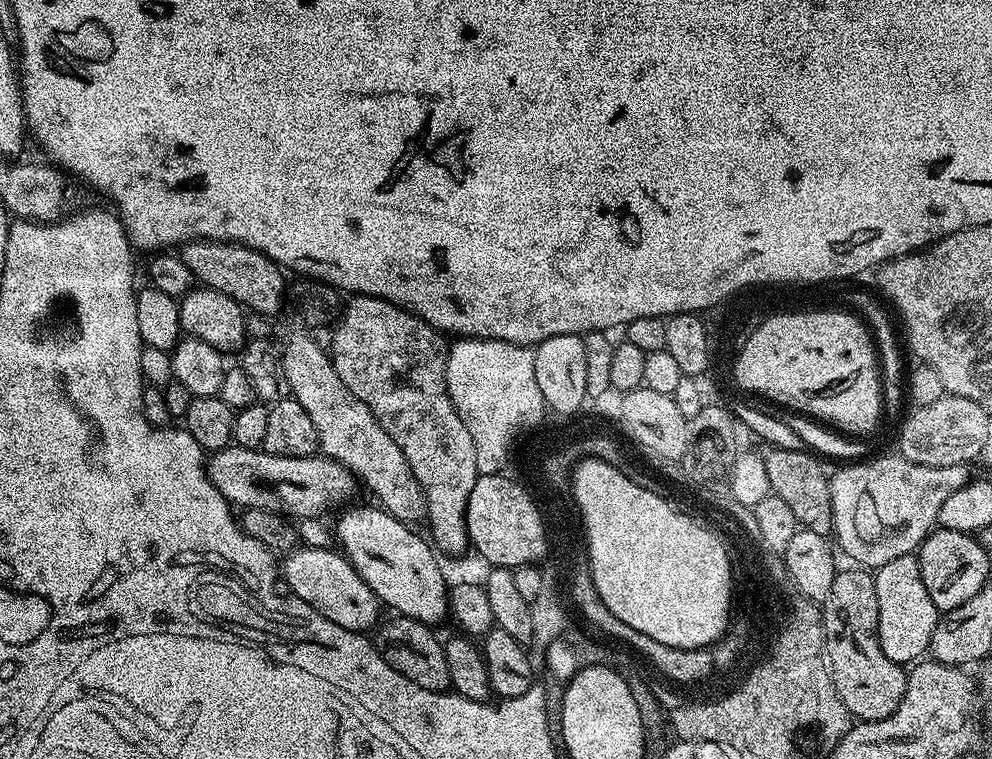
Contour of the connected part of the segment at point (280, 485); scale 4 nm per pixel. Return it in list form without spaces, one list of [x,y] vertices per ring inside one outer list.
[[[229,446],[211,453],[206,467],[208,480],[214,482],[218,494],[237,509],[261,508],[297,521],[323,517],[331,508],[343,509],[358,489],[352,472],[323,454],[282,458],[263,450]]]

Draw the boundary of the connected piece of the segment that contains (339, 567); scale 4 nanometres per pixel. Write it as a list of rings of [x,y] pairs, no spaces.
[[[297,546],[283,557],[282,579],[287,591],[302,598],[306,606],[318,610],[322,618],[330,618],[334,626],[362,633],[377,627],[376,615],[382,611],[380,599],[376,597],[374,590],[370,590],[370,586],[366,586],[366,582],[356,573],[352,563],[339,551],[332,548],[314,549]]]

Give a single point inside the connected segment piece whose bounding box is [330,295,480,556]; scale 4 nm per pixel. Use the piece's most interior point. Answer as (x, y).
(391, 359)

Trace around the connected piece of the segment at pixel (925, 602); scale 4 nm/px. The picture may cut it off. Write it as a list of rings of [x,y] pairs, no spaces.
[[[915,555],[894,558],[894,562],[886,562],[886,566],[875,569],[874,575],[878,581],[876,637],[880,639],[882,654],[886,654],[886,658],[890,658],[890,662],[895,664],[911,665],[928,652],[934,626],[941,617],[934,602],[930,602],[926,582],[922,582],[919,559]]]

